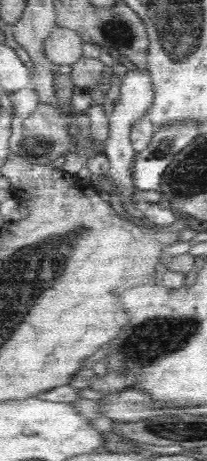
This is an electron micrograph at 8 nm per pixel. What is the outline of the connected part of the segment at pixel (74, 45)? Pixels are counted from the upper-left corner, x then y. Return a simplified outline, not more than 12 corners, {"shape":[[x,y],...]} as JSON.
{"shape":[[57,26],[44,41],[44,54],[59,66],[83,56],[78,32]]}

